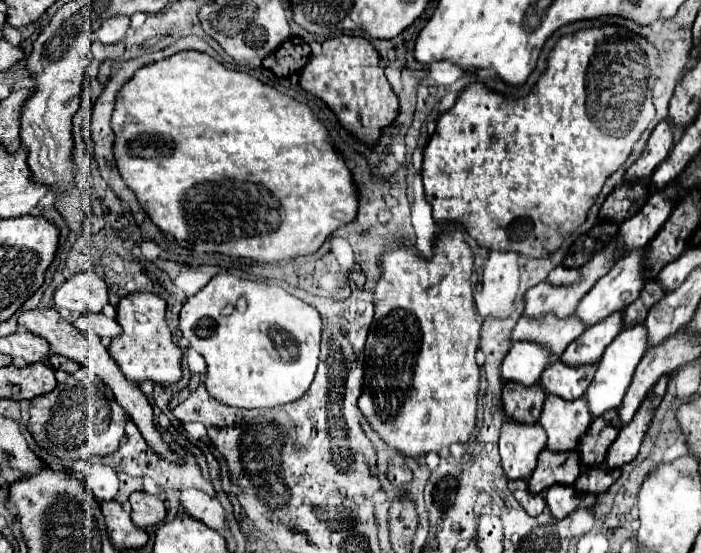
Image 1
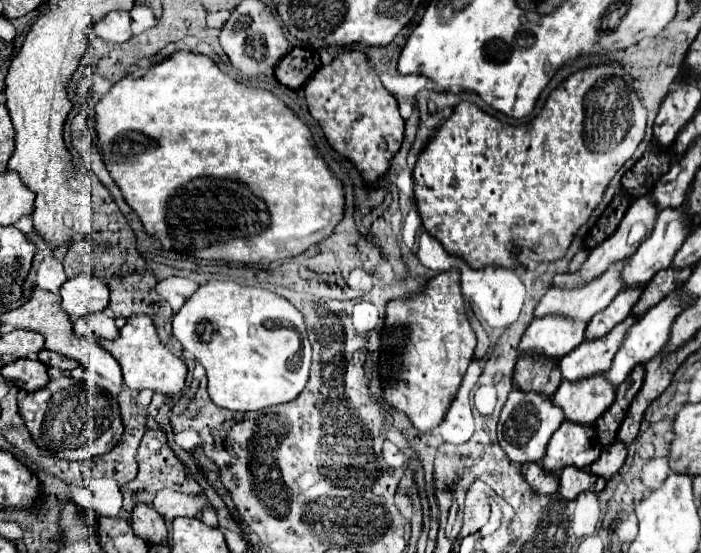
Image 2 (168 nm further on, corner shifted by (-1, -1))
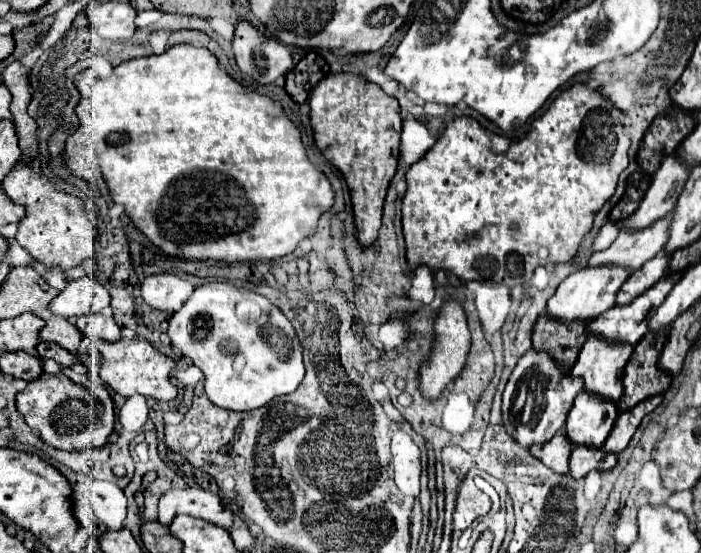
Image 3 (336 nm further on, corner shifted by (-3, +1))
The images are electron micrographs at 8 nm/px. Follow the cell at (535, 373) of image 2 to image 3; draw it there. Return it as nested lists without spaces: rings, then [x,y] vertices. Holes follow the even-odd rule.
[[[542,312],[534,326],[532,346],[534,350],[548,352],[552,358],[558,360],[558,364],[562,364],[562,370],[568,372],[586,338],[588,338],[586,322],[576,320],[564,324],[554,316],[550,316],[548,312]]]

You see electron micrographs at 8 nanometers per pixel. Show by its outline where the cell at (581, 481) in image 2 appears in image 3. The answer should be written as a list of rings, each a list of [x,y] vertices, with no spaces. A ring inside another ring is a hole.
[[[576,446],[570,456],[570,474],[574,478],[586,476],[590,470],[610,470],[616,464],[616,454],[606,452],[602,448]]]

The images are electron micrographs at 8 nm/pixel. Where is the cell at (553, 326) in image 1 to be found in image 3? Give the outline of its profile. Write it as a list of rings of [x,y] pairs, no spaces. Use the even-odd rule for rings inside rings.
[[[672,214],[662,220],[646,226],[646,230],[626,230],[622,232],[616,242],[602,250],[594,252],[590,258],[590,266],[598,264],[620,264],[628,266],[630,272],[638,270],[646,260],[650,260],[654,254],[658,254],[664,248],[664,242],[668,238],[668,228],[672,224]]]

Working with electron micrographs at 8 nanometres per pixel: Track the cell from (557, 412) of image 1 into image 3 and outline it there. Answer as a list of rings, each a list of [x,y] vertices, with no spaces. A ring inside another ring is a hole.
[[[590,336],[572,368],[572,376],[584,378],[584,390],[594,390],[602,398],[620,400],[624,386],[624,366],[634,346],[622,342],[606,342],[602,336]]]

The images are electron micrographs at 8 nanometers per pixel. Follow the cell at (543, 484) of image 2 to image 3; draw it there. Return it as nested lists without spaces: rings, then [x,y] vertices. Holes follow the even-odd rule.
[[[560,430],[558,434],[554,434],[554,438],[550,438],[550,442],[544,444],[534,444],[530,448],[530,452],[542,460],[546,466],[550,466],[552,470],[564,474],[568,472],[568,458],[572,452],[572,444],[566,436],[566,430]]]

